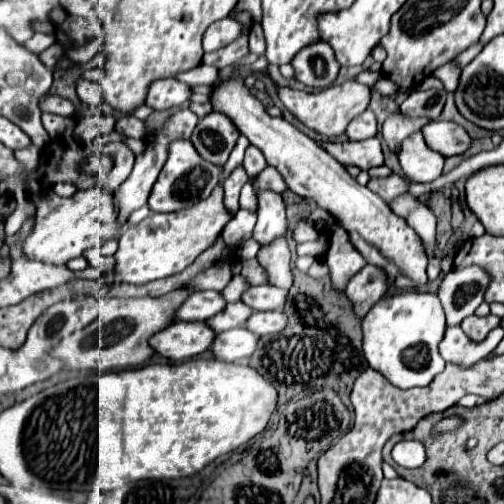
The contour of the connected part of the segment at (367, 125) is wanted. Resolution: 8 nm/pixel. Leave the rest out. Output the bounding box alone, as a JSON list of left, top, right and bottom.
[347,110,377,142]

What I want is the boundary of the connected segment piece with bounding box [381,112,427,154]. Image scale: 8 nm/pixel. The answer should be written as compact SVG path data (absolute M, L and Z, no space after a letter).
M401 112L391 114L391 116L385 120L383 128L381 128L383 140L387 142L389 150L397 154L397 152L401 150L401 140L405 140L405 138L411 136L413 132L421 130L421 126L425 126L425 124L427 124L425 118L411 118L411 120L409 120L409 118L403 116Z

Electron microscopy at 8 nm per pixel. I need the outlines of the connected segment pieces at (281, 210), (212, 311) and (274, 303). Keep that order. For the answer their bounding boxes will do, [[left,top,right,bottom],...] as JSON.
[[253,190,287,246],[177,290,225,320],[241,284,289,310]]

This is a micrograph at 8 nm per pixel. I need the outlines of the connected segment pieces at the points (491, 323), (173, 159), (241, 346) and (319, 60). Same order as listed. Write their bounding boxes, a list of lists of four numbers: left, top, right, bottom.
[[461,314,499,342],[149,140,221,212],[213,328,257,362],[279,40,339,88]]

